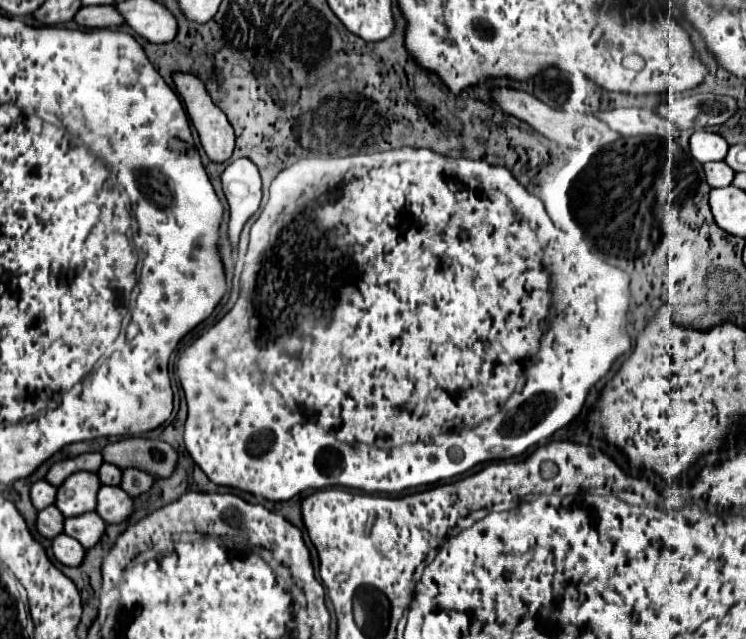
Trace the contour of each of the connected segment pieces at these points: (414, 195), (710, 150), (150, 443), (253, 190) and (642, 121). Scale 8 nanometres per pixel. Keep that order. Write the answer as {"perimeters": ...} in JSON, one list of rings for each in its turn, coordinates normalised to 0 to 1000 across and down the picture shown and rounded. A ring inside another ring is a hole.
{"perimeters":[[[[535,230],[535,233],[495,239],[495,243],[481,239],[481,243],[441,246],[441,249],[436,249],[436,246],[412,246],[412,249],[401,249],[390,261],[379,264],[363,283],[361,315],[358,315],[358,321],[353,324],[350,336],[345,340],[345,346],[339,349],[339,355],[334,362],[334,390],[331,390],[331,405],[328,405],[328,418],[326,418],[326,427],[323,427],[320,468],[315,471],[312,484],[296,502],[291,502],[286,512],[264,531],[260,531],[255,541],[248,543],[241,551],[236,567],[237,587],[243,606],[248,612],[251,637],[253,637],[245,690],[248,690],[248,703],[259,715],[259,721],[291,759],[304,759],[304,762],[315,762],[315,765],[323,765],[323,768],[334,768],[334,772],[355,778],[361,784],[385,784],[385,781],[406,772],[412,765],[433,765],[433,762],[446,762],[446,759],[484,765],[484,768],[492,768],[492,772],[538,772],[538,768],[551,765],[551,762],[599,753],[605,746],[613,746],[613,743],[629,737],[631,731],[637,731],[642,725],[696,715],[709,700],[720,696],[723,690],[731,693],[747,671],[757,668],[760,662],[765,662],[779,646],[782,631],[784,631],[792,606],[808,587],[814,587],[814,581],[819,577],[819,571],[824,568],[827,559],[832,559],[835,552],[840,552],[846,546],[846,531],[838,521],[838,502],[840,502],[846,462],[843,462],[843,430],[835,421],[808,408],[806,399],[800,399],[800,393],[795,390],[795,383],[784,380],[779,371],[768,371],[768,368],[760,368],[757,362],[747,358],[739,349],[739,343],[733,340],[733,333],[728,330],[731,327],[728,318],[717,321],[717,327],[714,327],[712,315],[723,315],[723,311],[714,308],[674,258],[655,258],[653,252],[634,252],[634,249],[623,249],[623,246],[599,249],[597,243],[583,239],[578,233]],[[739,477],[744,477],[744,509],[736,515],[736,484],[739,484]],[[379,527],[385,534],[390,534],[393,527],[395,531],[401,527],[401,546],[353,546],[353,540],[369,540],[369,534],[379,534]],[[682,624],[685,624],[685,643],[677,643],[677,634],[680,634]]],[[[932,205],[924,218],[924,233],[926,233],[926,243],[937,255],[948,255],[948,252],[969,252],[969,246],[975,243],[977,227],[961,208]]],[[[162,687],[138,700],[135,712],[141,725],[151,725],[160,734],[184,731],[205,746],[224,746],[235,734],[235,703],[213,687]]],[[[312,249],[296,271],[299,302],[307,318],[304,368],[312,396],[318,393],[320,365],[328,346],[347,327],[350,318],[350,277],[334,249]]],[[[819,171],[819,174],[800,174],[795,177],[803,189],[814,192],[822,205],[832,208],[835,214],[849,211],[886,211],[897,214],[905,205],[905,196],[870,171]]]]}

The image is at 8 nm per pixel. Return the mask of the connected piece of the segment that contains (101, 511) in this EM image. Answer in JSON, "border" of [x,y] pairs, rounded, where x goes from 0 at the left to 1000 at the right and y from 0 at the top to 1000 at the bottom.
{"border":[[[135,759],[130,768],[130,806],[141,815],[141,818],[162,818],[173,809],[178,797],[178,784],[176,778],[160,765],[160,762],[149,762],[149,759]]]}

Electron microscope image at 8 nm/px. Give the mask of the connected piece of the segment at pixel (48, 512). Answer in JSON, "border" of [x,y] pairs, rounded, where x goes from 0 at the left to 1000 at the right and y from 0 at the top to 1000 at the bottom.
{"border":[[[66,790],[50,803],[50,831],[63,844],[76,840],[84,831],[84,812],[84,803],[74,790]]]}

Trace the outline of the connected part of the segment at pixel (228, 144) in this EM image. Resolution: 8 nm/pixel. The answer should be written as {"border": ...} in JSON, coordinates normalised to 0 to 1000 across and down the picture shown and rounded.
{"border":[[[235,114],[235,133],[237,133],[237,142],[243,146],[245,158],[248,158],[248,167],[251,167],[251,177],[267,208],[267,218],[269,218],[269,227],[277,239],[277,246],[283,252],[291,252],[291,255],[299,255],[310,246],[312,239],[312,230],[315,230],[315,211],[310,205],[310,196],[302,183],[302,177],[283,158],[280,146],[275,142],[275,133],[259,121],[259,117],[251,117],[251,114]]]}

